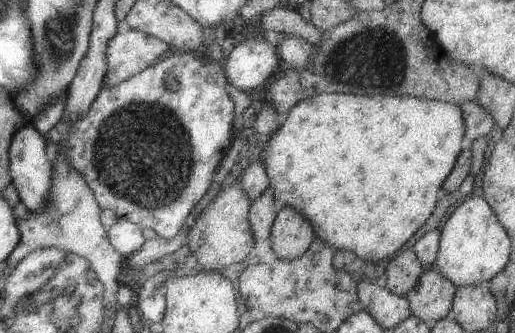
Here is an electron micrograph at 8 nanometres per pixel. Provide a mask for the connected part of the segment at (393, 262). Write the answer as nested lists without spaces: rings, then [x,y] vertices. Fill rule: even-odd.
[[[411,249],[404,250],[388,262],[380,282],[392,294],[405,296],[424,269]]]

